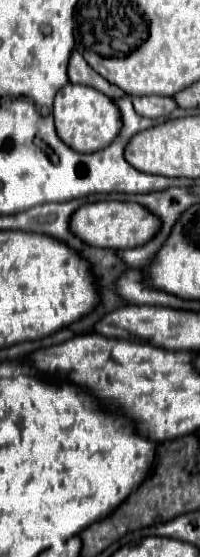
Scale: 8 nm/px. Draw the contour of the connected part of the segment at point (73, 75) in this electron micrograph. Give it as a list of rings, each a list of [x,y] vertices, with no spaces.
[[[71,51],[67,75],[69,75],[69,81],[71,81],[71,83],[89,85],[89,87],[93,87],[93,89],[105,93],[105,95],[111,97],[111,99],[117,99],[117,97],[123,97],[123,95],[125,95],[121,89],[117,89],[117,85],[111,85],[111,83],[105,81],[101,75],[97,75],[97,73],[87,65],[87,61],[81,57],[81,53],[77,53],[77,51]]]

